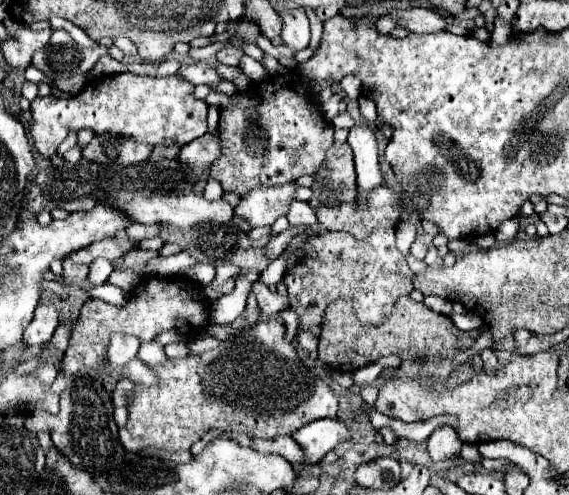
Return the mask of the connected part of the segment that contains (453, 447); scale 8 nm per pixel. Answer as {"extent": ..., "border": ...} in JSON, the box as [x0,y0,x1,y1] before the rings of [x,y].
{"extent":[428,426,462,462],"border":[[[442,426],[438,430],[432,432],[432,436],[428,438],[428,454],[434,462],[444,462],[448,458],[452,458],[454,454],[458,454],[462,448],[462,442],[456,434],[454,428],[450,426]]]}

